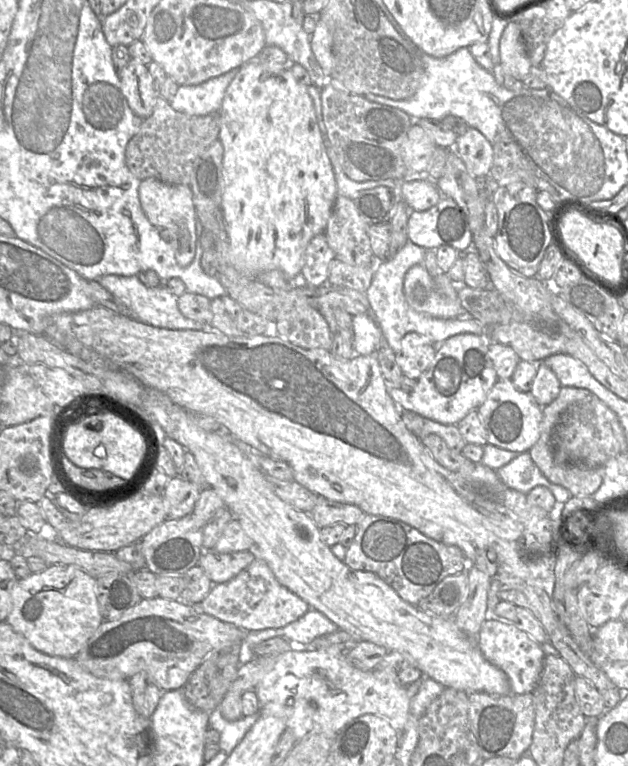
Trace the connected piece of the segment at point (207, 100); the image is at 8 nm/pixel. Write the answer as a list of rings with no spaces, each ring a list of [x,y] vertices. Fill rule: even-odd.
[[[232,69],[198,85],[179,85],[176,94],[169,102],[171,107],[189,116],[219,114],[225,91],[237,71],[238,69]]]

